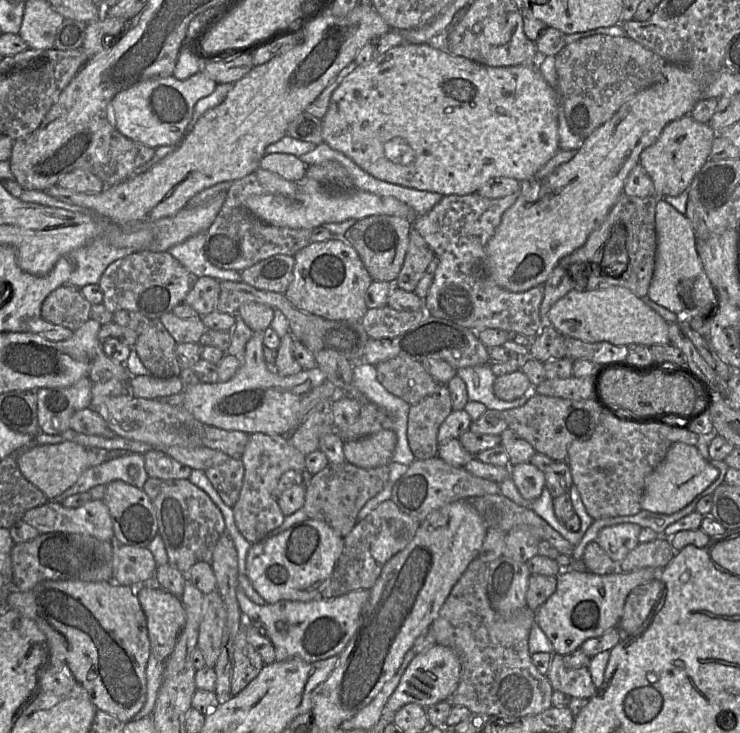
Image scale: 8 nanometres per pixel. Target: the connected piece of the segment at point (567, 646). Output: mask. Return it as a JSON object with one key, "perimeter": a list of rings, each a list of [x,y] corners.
{"perimeter":[[[645,567],[631,572],[621,572],[617,568],[610,574],[597,575],[591,572],[578,572],[564,568],[556,576],[555,592],[535,611],[535,623],[541,628],[551,642],[554,653],[562,656],[570,654],[588,639],[601,636],[611,628],[617,627],[623,613],[624,603],[628,594],[638,585],[653,579],[659,579],[663,568]]]}

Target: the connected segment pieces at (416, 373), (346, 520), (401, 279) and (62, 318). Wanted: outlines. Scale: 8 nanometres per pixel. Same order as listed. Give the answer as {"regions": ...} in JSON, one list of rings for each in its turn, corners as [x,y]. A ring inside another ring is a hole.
{"regions":[[[[407,356],[383,361],[376,369],[380,384],[409,405],[419,403],[441,386],[421,362]]],[[[328,463],[320,472],[312,475],[306,486],[305,502],[301,509],[308,518],[328,524],[337,534],[345,538],[357,523],[363,506],[385,487],[389,479],[389,466],[363,469],[348,463]]],[[[411,229],[409,246],[395,286],[414,292],[435,254],[416,229]]],[[[62,285],[43,301],[41,317],[74,332],[91,318],[91,307],[92,304],[82,295],[80,289]]]]}

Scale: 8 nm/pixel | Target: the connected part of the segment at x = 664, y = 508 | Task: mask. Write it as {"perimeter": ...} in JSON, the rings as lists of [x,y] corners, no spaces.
{"perimeter":[[[673,443],[664,459],[645,478],[640,506],[654,513],[673,514],[687,506],[698,494],[710,486],[719,471],[707,462],[696,446]]]}

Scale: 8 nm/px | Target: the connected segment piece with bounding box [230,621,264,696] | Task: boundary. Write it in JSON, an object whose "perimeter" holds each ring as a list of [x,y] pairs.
{"perimeter":[[[244,621],[234,641],[230,690],[232,696],[241,692],[264,667],[261,656],[246,639],[247,626],[248,623]]]}

